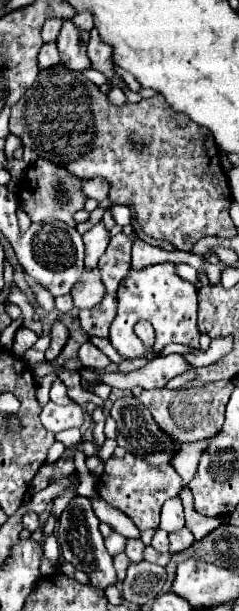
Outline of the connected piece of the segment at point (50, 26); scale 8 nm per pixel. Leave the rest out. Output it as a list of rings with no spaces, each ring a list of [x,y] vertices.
[[[49,19],[49,21],[45,21],[43,31],[41,31],[43,41],[55,41],[59,31],[61,31],[61,27],[63,27],[63,19]]]

